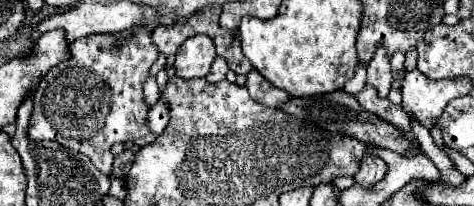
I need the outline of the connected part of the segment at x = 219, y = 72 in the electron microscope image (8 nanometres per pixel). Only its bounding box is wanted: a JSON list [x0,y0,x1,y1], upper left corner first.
[205,57,229,83]

